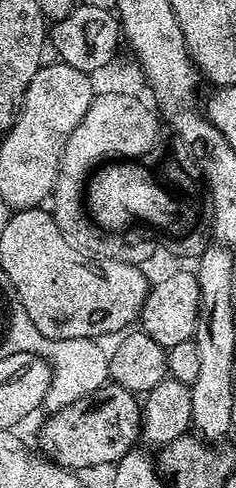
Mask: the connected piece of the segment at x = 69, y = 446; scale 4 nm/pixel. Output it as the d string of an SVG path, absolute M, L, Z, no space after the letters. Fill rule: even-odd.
M108 383L95 392L89 404L88 409L86 404L76 403L52 412L52 417L39 429L38 452L67 469L84 471L98 465L114 466L130 449L136 448L141 437L141 401L136 394Z

